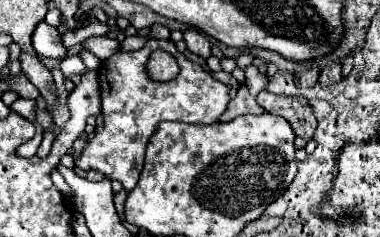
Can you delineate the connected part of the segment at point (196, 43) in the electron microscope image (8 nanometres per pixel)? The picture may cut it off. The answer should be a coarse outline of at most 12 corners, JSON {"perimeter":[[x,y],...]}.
{"perimeter":[[186,30],[190,52],[204,60],[212,56],[210,42],[198,30]]}

